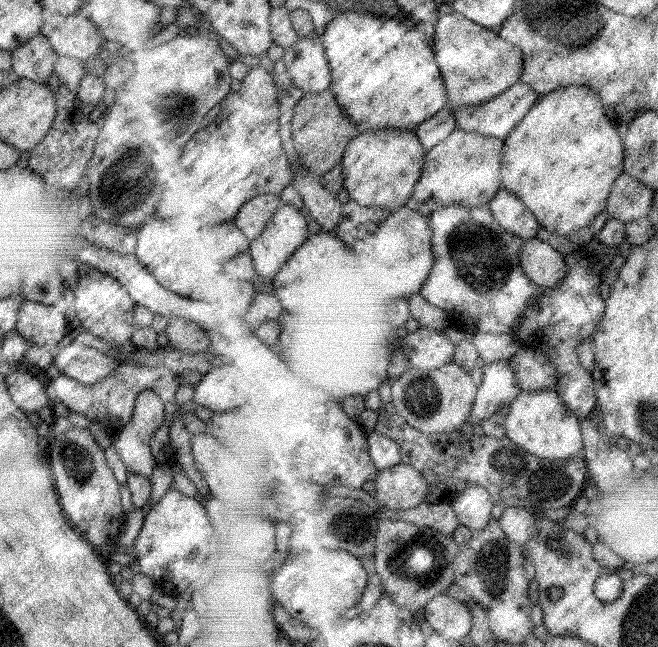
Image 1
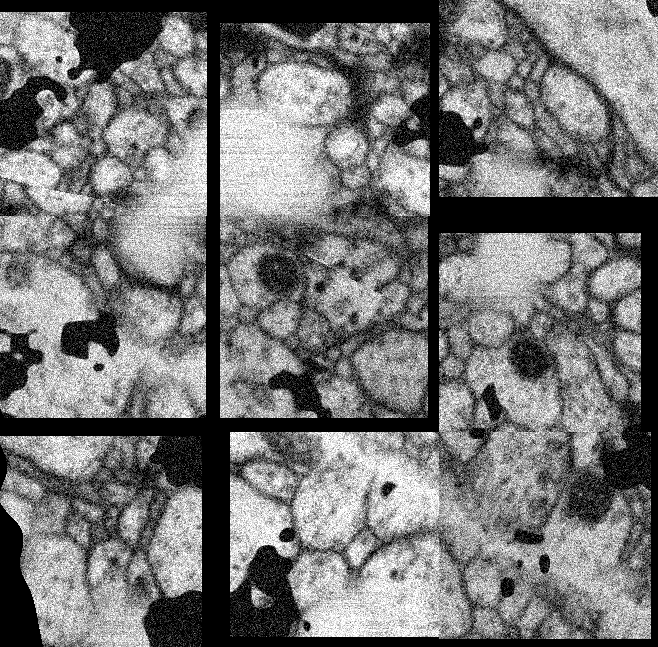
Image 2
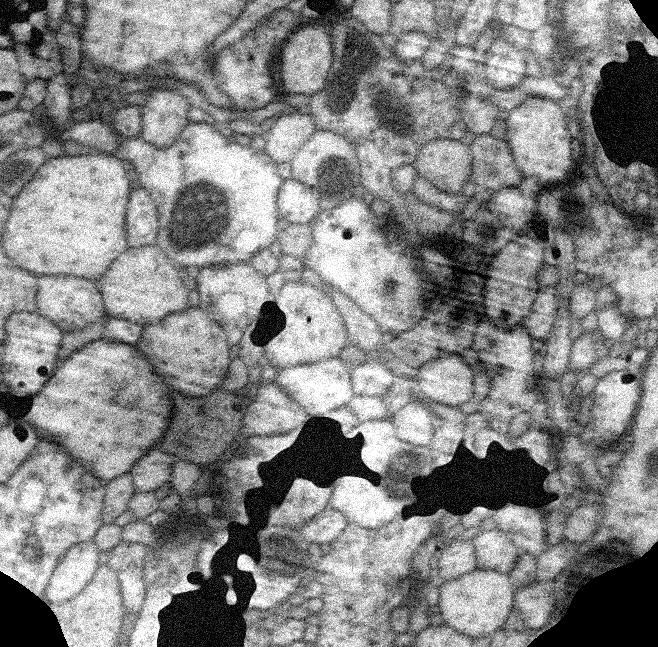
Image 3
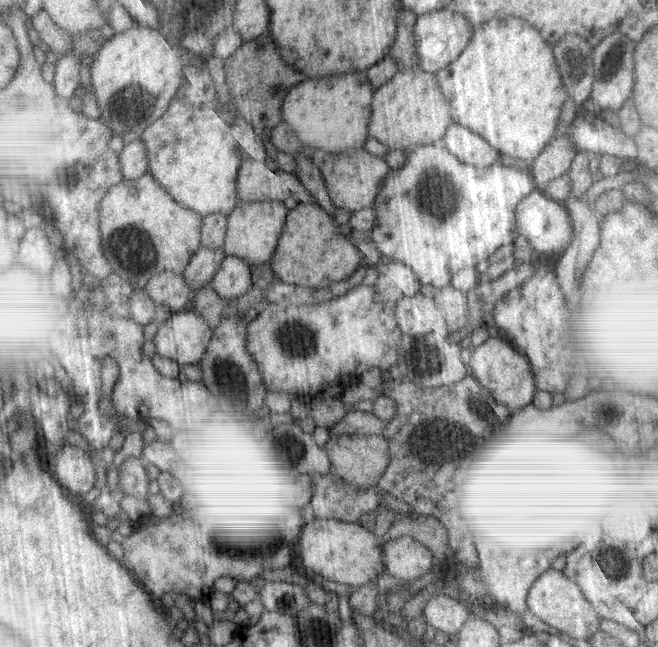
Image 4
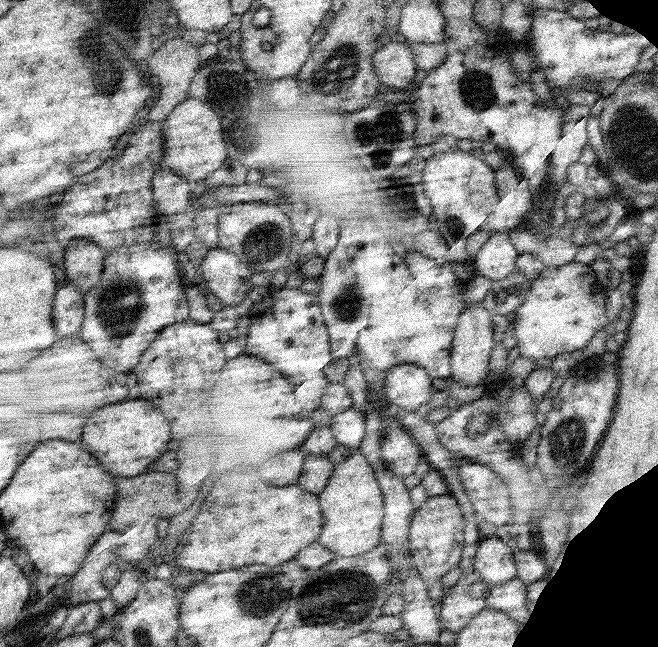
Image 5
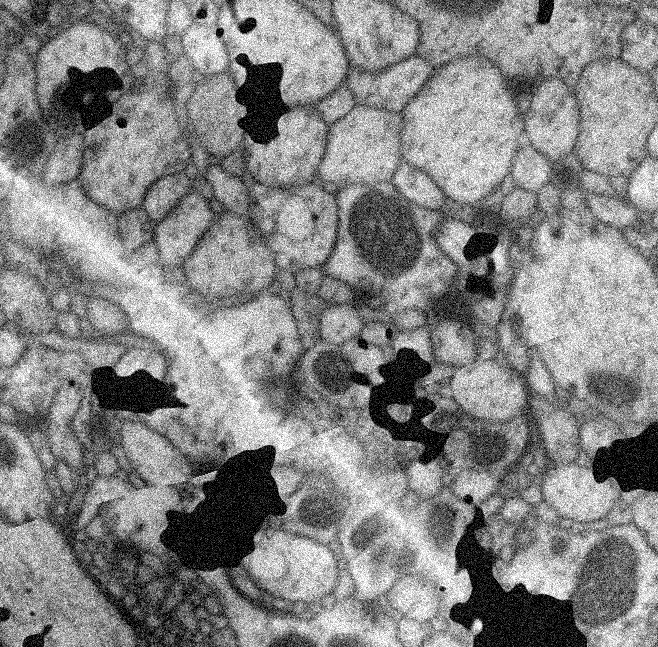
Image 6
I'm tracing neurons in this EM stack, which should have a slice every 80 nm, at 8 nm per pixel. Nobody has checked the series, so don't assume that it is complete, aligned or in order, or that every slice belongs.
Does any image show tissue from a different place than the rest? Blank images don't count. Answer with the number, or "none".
none

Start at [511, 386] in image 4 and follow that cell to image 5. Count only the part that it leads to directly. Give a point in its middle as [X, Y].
[193, 147]

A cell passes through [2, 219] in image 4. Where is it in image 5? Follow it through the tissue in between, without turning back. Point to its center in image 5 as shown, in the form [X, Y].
[487, 643]

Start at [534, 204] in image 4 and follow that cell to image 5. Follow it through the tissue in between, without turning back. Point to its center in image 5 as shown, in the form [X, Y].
[85, 261]

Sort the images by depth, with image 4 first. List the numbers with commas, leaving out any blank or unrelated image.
4, 3, 2, 6, 1, 5

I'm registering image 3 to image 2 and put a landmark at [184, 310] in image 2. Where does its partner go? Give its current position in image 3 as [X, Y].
[264, 117]

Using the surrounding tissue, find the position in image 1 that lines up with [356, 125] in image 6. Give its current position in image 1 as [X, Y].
[455, 151]

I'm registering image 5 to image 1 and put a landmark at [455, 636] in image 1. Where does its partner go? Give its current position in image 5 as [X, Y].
[405, 50]

